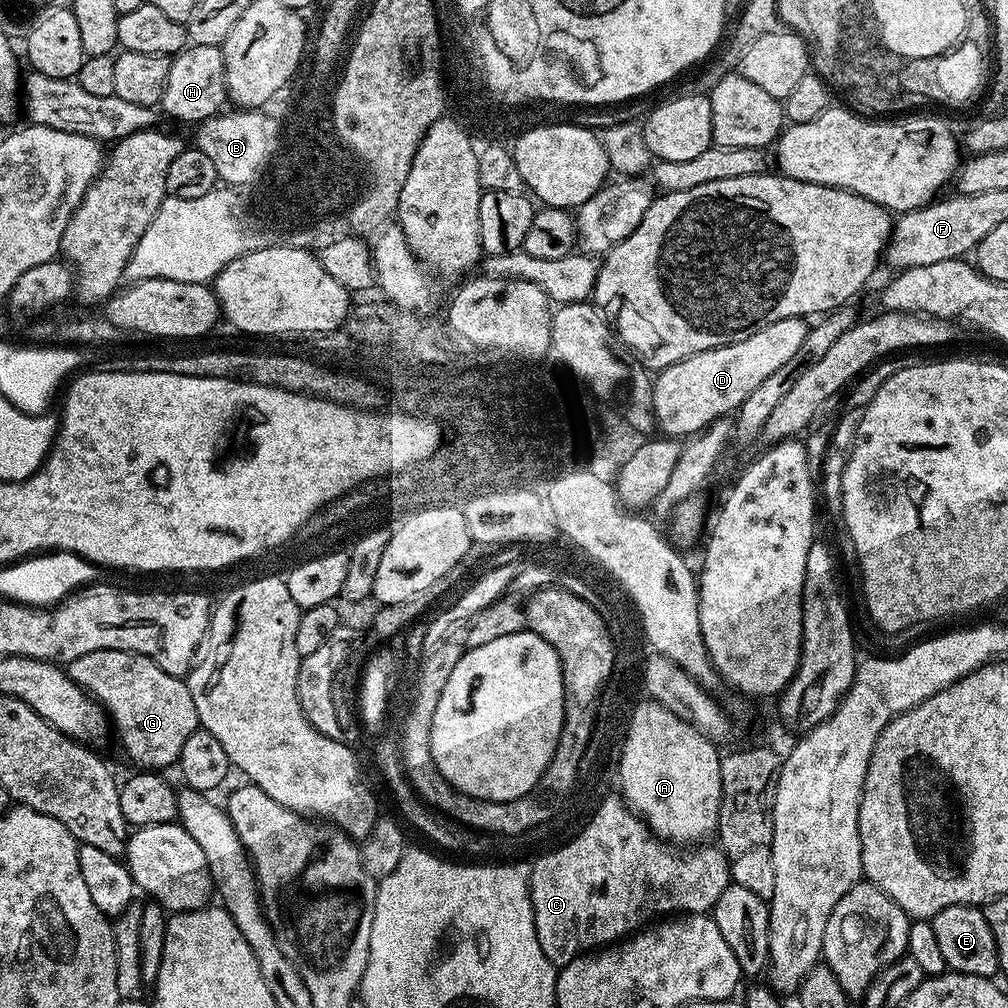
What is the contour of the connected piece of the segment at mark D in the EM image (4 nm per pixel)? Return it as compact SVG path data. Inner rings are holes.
M799 316L782 318L738 342L687 356L669 368L659 369L651 393L659 431L668 438L692 438L716 420L735 413L769 374L798 351L809 327L809 321Z

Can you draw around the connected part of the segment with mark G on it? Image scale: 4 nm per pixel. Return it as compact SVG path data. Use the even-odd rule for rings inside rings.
M113 648L94 650L66 666L69 678L99 702L130 759L144 770L168 770L179 761L182 746L200 723L187 683L166 674L150 658Z

